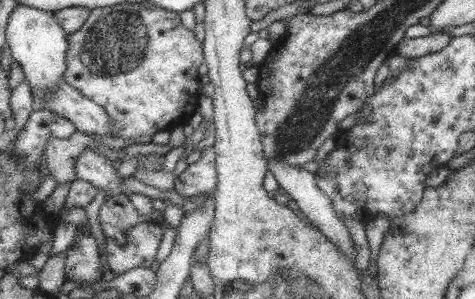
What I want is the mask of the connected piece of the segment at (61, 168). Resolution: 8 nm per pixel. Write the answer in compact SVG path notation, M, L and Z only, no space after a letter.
M75 131L73 136L67 139L52 137L46 141L44 159L53 179L57 181L57 188L63 184L73 183L77 179L75 162L79 154L91 148L94 152L106 155L111 161L120 159L121 149L103 147L95 141L93 136L87 136L80 131Z

